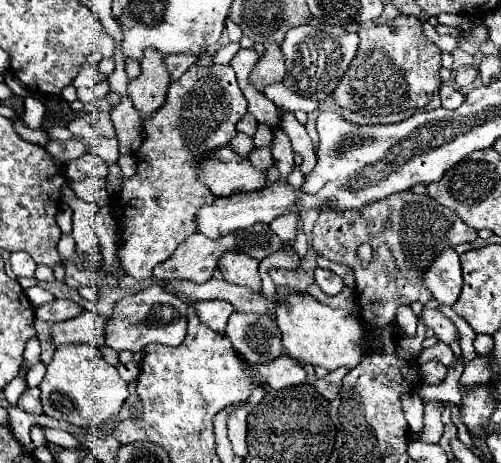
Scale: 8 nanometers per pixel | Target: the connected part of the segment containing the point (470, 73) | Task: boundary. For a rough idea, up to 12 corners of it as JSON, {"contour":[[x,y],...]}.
{"contour":[[459,67],[455,73],[459,89],[469,89],[479,71]]}

